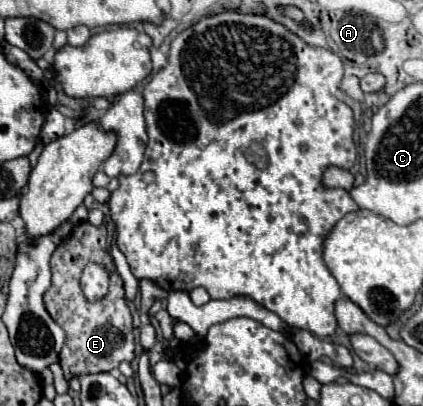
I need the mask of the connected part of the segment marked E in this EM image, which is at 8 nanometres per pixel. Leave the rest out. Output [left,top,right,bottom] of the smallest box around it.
[43,221,135,379]

